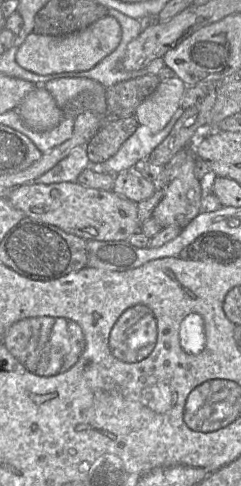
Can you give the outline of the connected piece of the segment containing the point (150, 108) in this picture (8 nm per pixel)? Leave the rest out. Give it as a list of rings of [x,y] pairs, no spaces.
[[[176,75],[161,81],[155,91],[137,108],[134,117],[153,133],[161,131],[181,106],[187,85]]]

